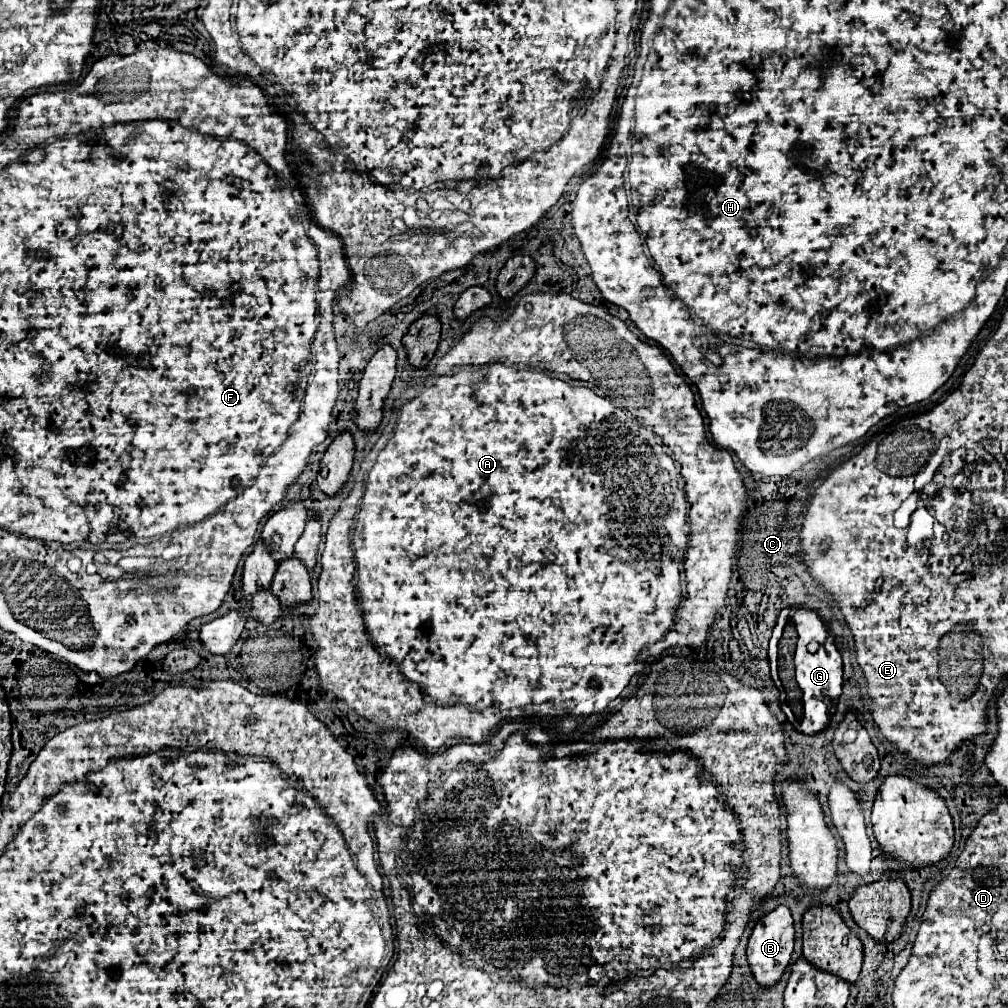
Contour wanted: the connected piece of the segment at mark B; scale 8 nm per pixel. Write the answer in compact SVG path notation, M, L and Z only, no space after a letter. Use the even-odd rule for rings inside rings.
M787 906L775 908L771 914L763 916L755 924L753 934L749 938L749 944L747 944L747 960L749 960L749 966L751 966L751 972L753 972L755 980L761 986L771 988L783 978L783 974L787 970L787 964L791 960L791 954L793 954L793 940L795 940L793 918L791 918L791 912L789 912Z

